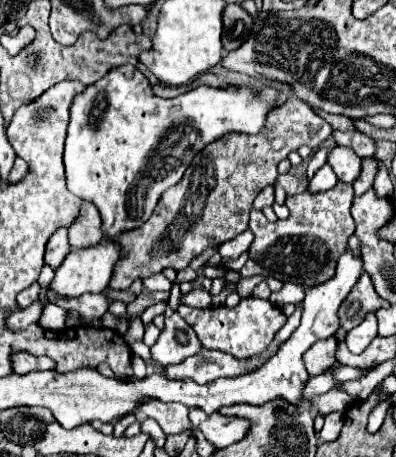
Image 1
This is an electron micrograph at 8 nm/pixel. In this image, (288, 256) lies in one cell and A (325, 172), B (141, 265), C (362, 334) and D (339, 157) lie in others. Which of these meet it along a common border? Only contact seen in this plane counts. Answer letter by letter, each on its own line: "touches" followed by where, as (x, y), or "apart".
A: touches (322, 190)
B: touches (248, 217)
C: apart
D: touches (345, 181)

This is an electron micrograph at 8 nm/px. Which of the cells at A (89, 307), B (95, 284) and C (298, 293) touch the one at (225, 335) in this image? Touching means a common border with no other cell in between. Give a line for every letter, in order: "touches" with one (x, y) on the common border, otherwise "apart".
A: apart
B: apart
C: touches (274, 304)

